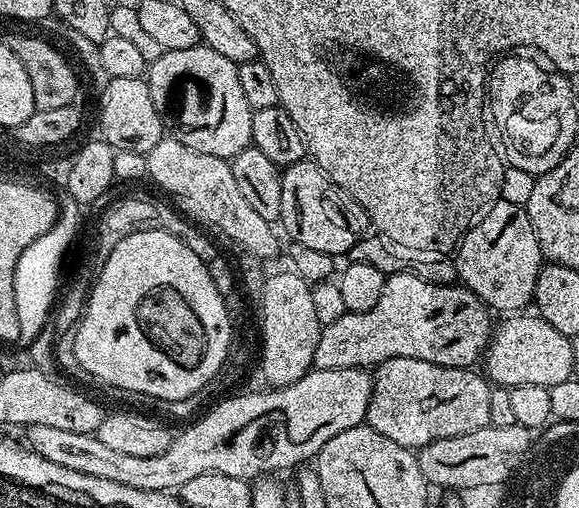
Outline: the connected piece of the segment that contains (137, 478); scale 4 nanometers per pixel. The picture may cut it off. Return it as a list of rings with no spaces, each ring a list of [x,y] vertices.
[[[361,368],[312,369],[295,384],[266,391],[266,394],[222,397],[216,405],[190,421],[186,425],[190,426],[174,437],[167,452],[159,452],[159,456],[130,456],[114,452],[96,434],[66,432],[50,428],[47,424],[24,427],[24,441],[28,449],[43,456],[43,460],[51,460],[51,464],[59,464],[87,476],[99,476],[101,480],[115,480],[115,484],[127,484],[127,488],[177,492],[183,484],[187,484],[187,480],[207,472],[223,472],[223,476],[256,480],[276,475],[276,470],[292,471],[316,459],[331,436],[339,436],[339,432],[347,428],[362,425],[369,412],[373,380]]]

